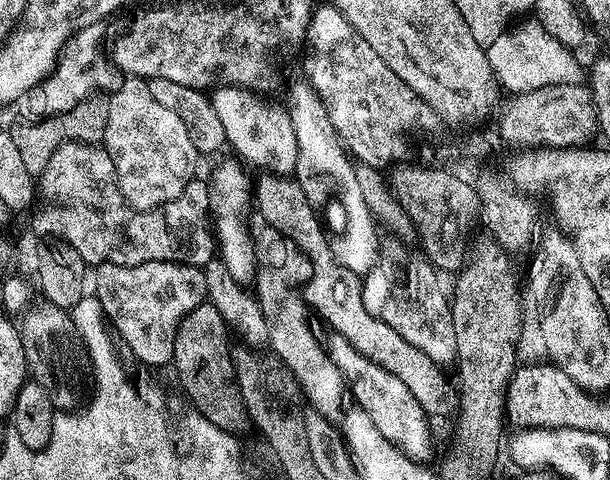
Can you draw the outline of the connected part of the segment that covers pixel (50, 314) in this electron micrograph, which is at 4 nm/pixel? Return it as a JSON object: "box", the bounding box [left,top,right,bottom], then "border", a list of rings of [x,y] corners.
{"box":[18,302,90,409],"border":[[[44,302],[37,312],[32,311],[25,311],[24,321],[18,324],[24,356],[28,359],[28,371],[52,395],[52,403],[57,409],[75,409],[76,391],[90,376],[90,353],[85,340],[72,320],[69,309]]]}

